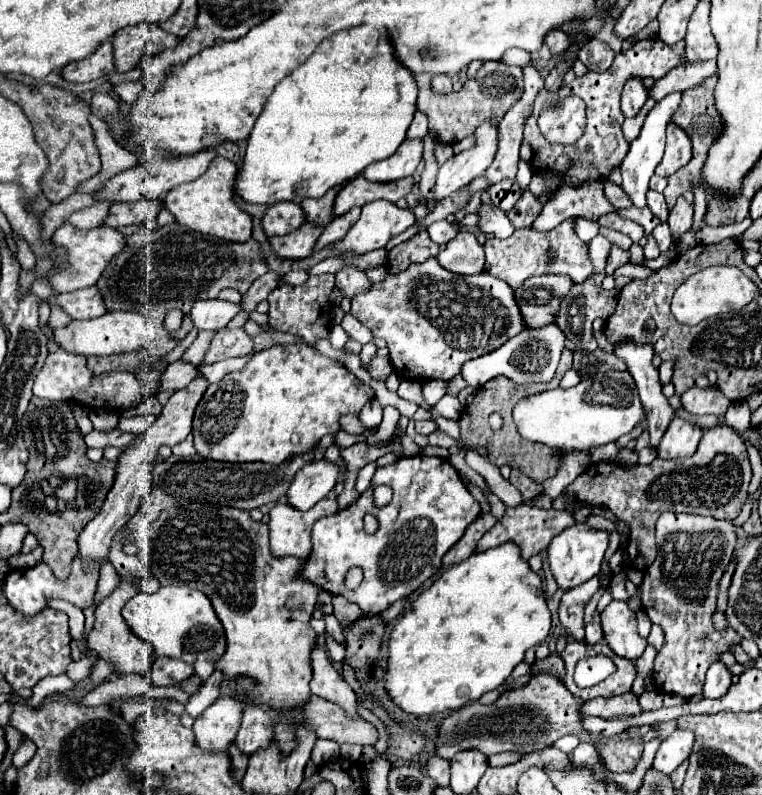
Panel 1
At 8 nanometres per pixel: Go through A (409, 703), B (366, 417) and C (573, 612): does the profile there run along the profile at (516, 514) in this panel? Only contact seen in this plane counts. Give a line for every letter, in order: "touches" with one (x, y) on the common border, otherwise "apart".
A: touches (503, 543)
B: apart
C: apart

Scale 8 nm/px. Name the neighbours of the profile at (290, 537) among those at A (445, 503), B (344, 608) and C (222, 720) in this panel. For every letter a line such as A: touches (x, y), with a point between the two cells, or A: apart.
A: touches (312, 528)
B: apart
C: apart

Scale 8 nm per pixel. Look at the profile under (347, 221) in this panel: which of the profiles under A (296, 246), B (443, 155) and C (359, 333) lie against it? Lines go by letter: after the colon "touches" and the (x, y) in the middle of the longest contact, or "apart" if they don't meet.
A: touches (318, 238)
B: apart
C: apart

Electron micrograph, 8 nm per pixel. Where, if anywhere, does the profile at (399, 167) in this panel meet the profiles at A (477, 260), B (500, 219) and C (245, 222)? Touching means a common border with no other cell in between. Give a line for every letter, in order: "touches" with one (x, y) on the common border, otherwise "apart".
A: apart
B: apart
C: apart

